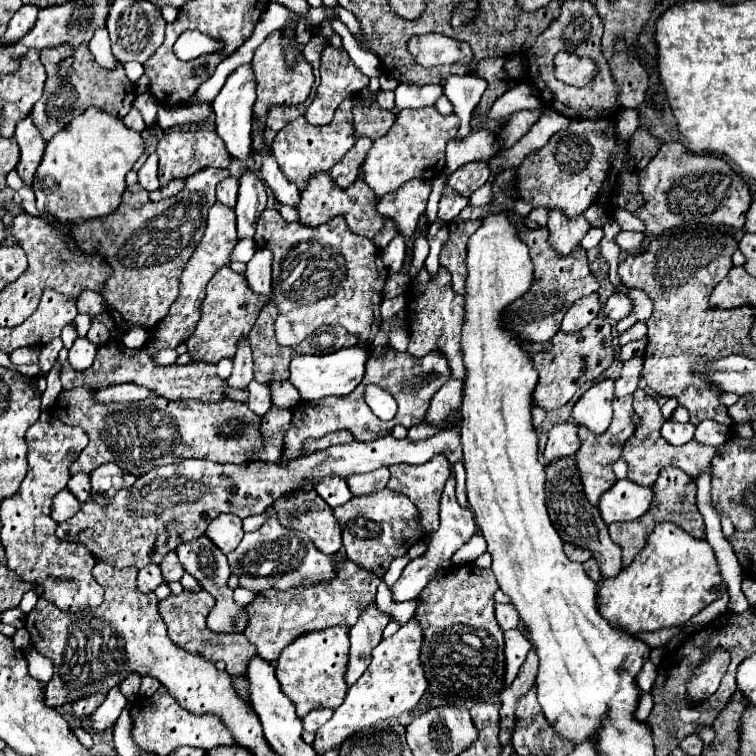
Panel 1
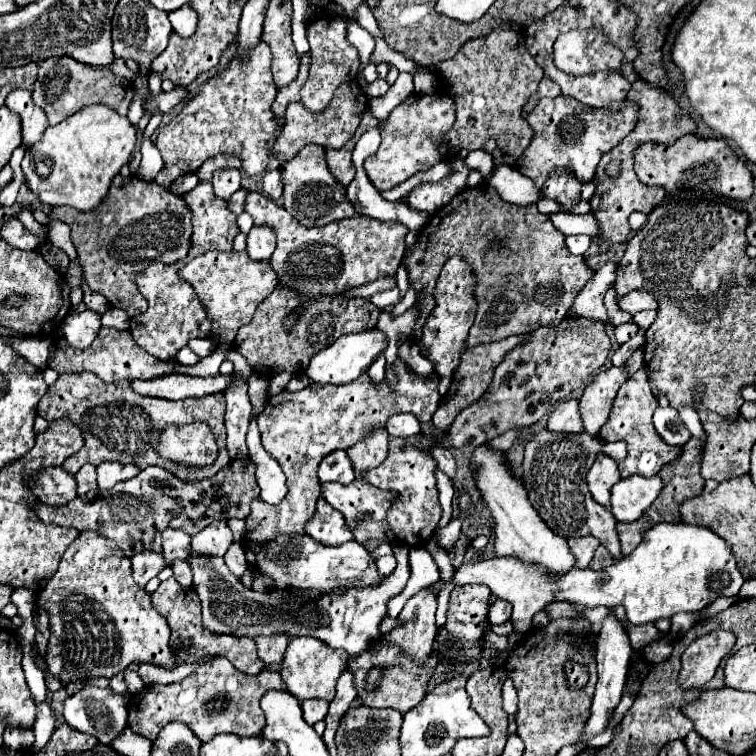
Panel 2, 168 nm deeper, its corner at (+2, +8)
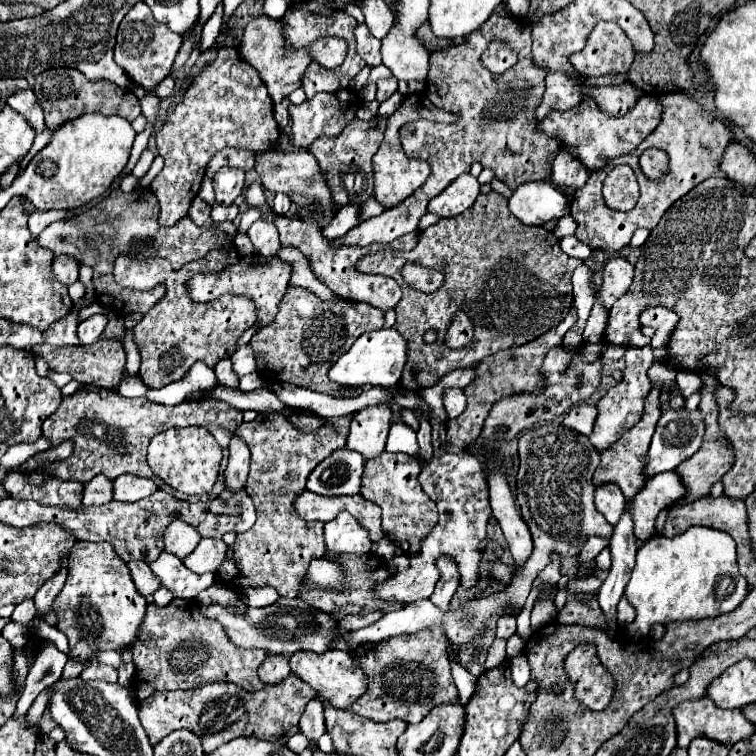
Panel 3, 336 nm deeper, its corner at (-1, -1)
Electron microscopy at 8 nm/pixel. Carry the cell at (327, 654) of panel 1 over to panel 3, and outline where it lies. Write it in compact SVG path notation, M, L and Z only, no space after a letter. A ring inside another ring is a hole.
M331 649L327 653L299 651L299 653L293 653L289 663L291 663L291 671L295 677L309 683L323 701L331 703L337 709L351 707L355 703L355 699L359 699L367 689L367 677L349 651L335 651L335 649Z

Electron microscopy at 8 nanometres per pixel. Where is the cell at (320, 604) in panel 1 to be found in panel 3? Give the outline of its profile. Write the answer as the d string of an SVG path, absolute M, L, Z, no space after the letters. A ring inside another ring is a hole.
M267 655L259 667L259 679L265 685L275 685L289 675L289 661L283 655Z

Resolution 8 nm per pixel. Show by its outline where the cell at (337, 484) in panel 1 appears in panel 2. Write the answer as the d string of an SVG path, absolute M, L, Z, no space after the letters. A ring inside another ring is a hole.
M336 450L332 454L328 454L318 468L318 478L320 484L328 484L328 482L338 482L338 484L350 484L356 474L352 470L352 464L346 456L346 450Z

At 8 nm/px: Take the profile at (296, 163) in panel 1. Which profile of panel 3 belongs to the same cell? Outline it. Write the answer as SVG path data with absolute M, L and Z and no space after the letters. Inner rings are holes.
M351 91L347 93L317 93L315 97L307 99L301 105L289 105L289 115L291 115L291 139L295 147L307 149L319 135L329 135L335 137L343 131L343 127L355 119L355 111L359 109L359 101Z

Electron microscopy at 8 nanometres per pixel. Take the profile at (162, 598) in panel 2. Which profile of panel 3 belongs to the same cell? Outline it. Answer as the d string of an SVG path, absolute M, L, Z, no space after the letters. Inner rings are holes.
M173 599L167 607L147 605L143 625L139 629L135 657L135 677L133 685L137 689L137 699L143 701L157 689L195 689L205 683L231 681L247 691L257 691L263 683L257 677L257 667L267 657L265 649L239 649L227 641L223 625L205 619L195 601Z

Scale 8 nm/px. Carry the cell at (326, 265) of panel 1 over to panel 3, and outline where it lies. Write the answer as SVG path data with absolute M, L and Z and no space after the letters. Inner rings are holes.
M253 181L247 189L247 201L251 207L261 207L263 211L263 219L269 219L275 223L275 227L279 229L279 235L281 235L281 245L287 247L287 245L293 245L297 247L309 261L311 269L315 271L317 279L327 285L335 295L343 297L343 299L349 299L349 301L359 301L359 303L367 303L367 305L373 305L381 311L389 311L393 309L399 299L401 299L401 287L393 281L390 277L381 277L381 275L365 275L361 271L355 269L355 263L369 255L369 253L375 253L377 249L401 249L401 251L411 251L415 245L417 245L417 233L407 233L403 237L399 237L397 241L393 241L389 245L379 245L379 243L373 243L369 247L333 247L331 241L323 239L321 231L319 231L319 225L311 223L311 221L301 221L301 219L289 219L289 217L271 217L271 209L267 205L267 199L263 195L263 187L259 181Z

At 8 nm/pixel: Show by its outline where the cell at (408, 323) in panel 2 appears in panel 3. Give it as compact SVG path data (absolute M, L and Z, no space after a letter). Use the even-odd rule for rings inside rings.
M401 421L393 423L385 449L389 453L407 453L407 455L417 455L419 457L419 445L417 445L415 431Z

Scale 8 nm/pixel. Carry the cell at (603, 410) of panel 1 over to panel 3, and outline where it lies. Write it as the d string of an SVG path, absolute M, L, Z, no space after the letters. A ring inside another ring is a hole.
M627 347L625 363L627 363L625 379L619 385L611 387L597 405L599 415L597 415L595 429L589 435L589 439L595 445L595 449L599 449L599 453L609 449L625 433L625 429L631 429L631 425L639 423L639 419L643 417L645 397L651 391L651 379L647 377L647 369L653 365L653 349L651 347Z

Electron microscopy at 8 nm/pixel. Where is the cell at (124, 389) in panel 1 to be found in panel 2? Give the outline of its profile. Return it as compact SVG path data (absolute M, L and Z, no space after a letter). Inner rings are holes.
M166 374L152 380L132 380L132 390L144 396L156 396L166 400L184 400L190 396L206 396L224 392L232 382L232 376L198 378L186 374Z

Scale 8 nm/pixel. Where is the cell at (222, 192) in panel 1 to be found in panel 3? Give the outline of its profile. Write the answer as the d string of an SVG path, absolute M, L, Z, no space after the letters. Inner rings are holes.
M223 167L215 173L213 177L213 189L215 189L215 197L219 205L231 205L245 183L245 173L241 169L231 169L231 167Z

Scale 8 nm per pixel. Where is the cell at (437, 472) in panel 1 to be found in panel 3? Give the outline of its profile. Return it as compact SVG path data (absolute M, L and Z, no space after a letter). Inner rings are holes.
M383 451L375 461L365 463L361 495L379 505L383 511L383 529L399 537L401 549L405 555L413 555L421 547L421 539L435 527L437 509L435 503L423 493L417 477L421 473L421 461L405 453L387 453Z

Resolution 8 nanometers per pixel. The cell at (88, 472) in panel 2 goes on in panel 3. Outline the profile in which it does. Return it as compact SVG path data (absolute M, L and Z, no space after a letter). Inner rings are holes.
M97 475L85 485L83 505L105 505L109 501L113 501L113 481L111 479Z

